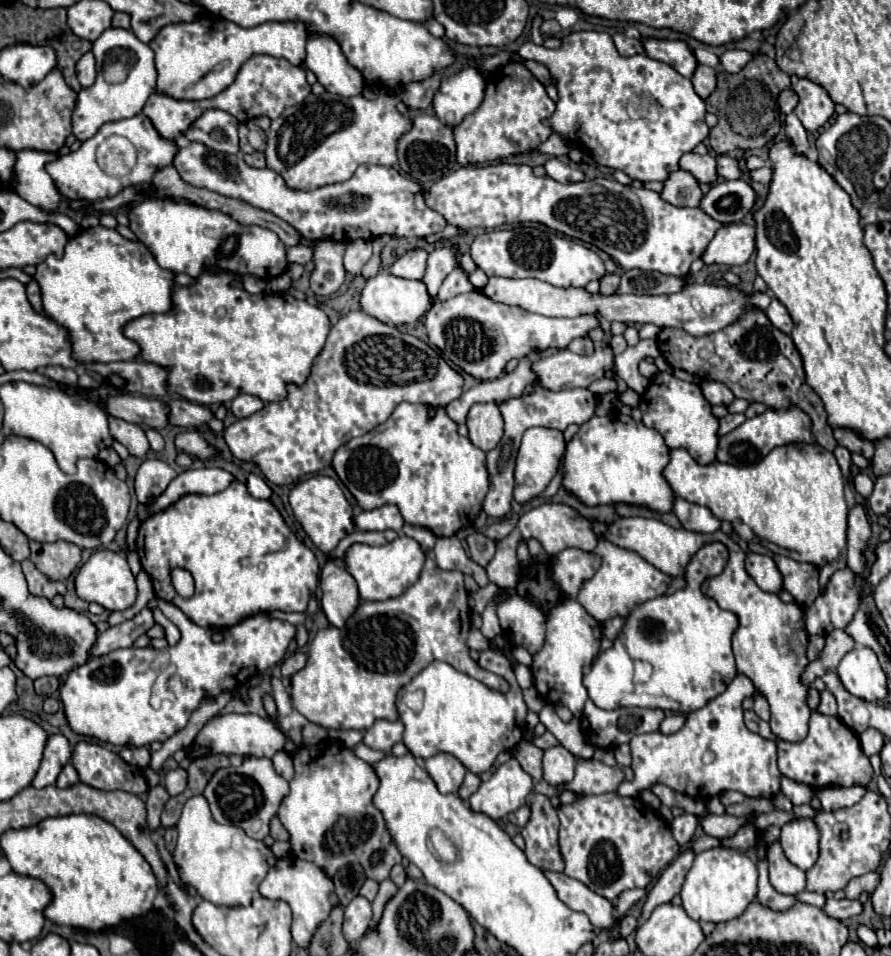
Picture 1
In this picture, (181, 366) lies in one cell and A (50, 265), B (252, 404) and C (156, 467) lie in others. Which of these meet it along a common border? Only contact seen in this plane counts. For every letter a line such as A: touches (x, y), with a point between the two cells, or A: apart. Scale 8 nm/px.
A: touches (144, 315)
B: touches (246, 393)
C: apart

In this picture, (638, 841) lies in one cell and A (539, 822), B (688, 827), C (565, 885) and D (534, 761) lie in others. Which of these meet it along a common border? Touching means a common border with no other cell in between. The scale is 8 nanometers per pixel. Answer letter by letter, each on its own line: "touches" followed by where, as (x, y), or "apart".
A: touches (558, 841)
B: touches (674, 837)
C: touches (588, 887)
D: apart

